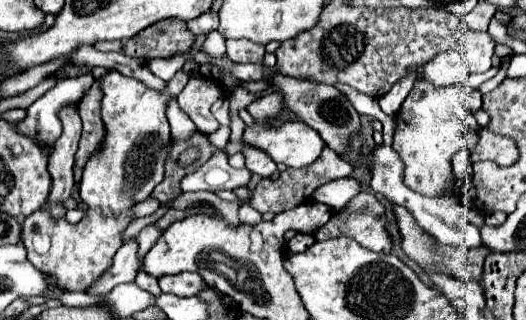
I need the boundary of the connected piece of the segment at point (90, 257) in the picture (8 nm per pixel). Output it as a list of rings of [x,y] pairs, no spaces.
[[[109,71],[99,79],[99,85],[103,91],[101,117],[107,127],[107,137],[101,147],[101,153],[95,153],[83,169],[79,195],[81,195],[81,201],[89,205],[89,213],[77,225],[69,225],[65,219],[59,219],[59,221],[51,219],[47,209],[39,209],[33,215],[29,215],[23,223],[23,243],[27,247],[27,259],[39,271],[51,273],[59,287],[65,287],[69,291],[85,291],[113,263],[113,255],[121,247],[119,233],[133,221],[133,217],[129,215],[129,209],[135,203],[145,201],[151,195],[153,187],[163,181],[163,175],[165,175],[163,163],[171,149],[167,105],[169,105],[169,97],[175,99],[181,93],[181,89],[187,85],[187,81],[189,77],[183,71],[179,71],[171,81],[165,83],[165,89],[157,93],[157,89],[149,89],[141,81],[133,77],[125,77],[117,71]]]

